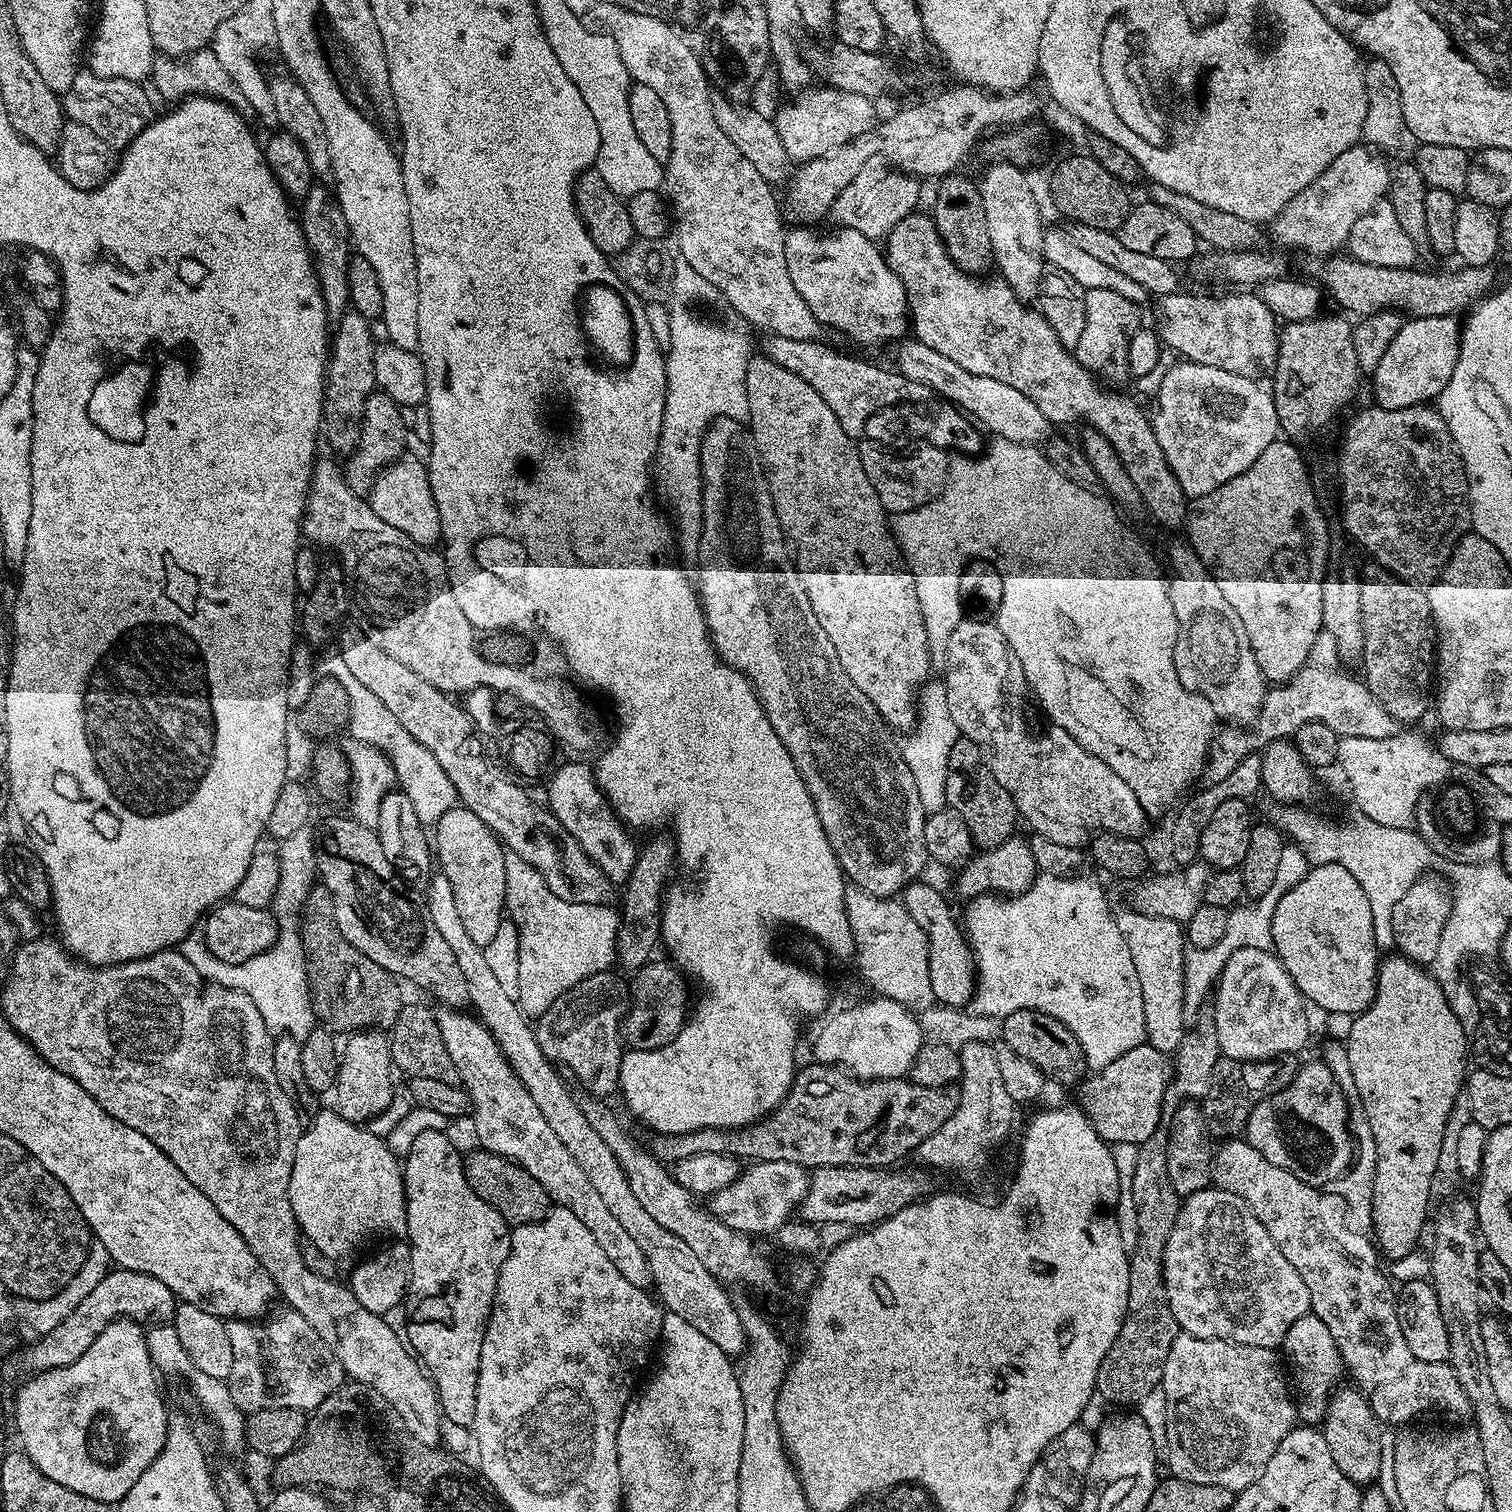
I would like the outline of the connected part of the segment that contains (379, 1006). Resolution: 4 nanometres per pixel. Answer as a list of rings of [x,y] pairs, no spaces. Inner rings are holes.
[[[319,882],[312,886],[304,900],[304,913],[301,916],[299,913],[298,916],[298,931],[308,963],[308,987],[312,994],[313,1017],[336,1034],[351,1034],[390,1026],[398,1018],[402,1007],[401,985],[397,977],[378,966],[378,962],[370,962],[366,954],[354,950],[354,946],[350,946],[346,938],[342,938],[330,890],[326,890],[326,886]]]

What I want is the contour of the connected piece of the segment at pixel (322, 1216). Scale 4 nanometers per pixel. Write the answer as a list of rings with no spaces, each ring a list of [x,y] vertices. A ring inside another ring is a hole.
[[[335,1110],[317,1111],[312,1123],[301,1131],[294,1154],[294,1170],[288,1187],[290,1206],[303,1239],[314,1242],[326,1258],[343,1262],[356,1252],[356,1247],[367,1236],[407,1237],[406,1194],[404,1170],[401,1161],[391,1152],[383,1139],[368,1131],[367,1127],[343,1120]]]

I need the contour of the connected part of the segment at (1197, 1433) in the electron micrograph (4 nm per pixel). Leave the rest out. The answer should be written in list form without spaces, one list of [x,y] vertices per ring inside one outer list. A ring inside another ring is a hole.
[[[1180,1332],[1174,1338],[1174,1346],[1170,1346],[1170,1358],[1166,1358],[1160,1388],[1166,1398],[1166,1446],[1163,1451],[1168,1455],[1168,1468],[1172,1471],[1169,1473],[1181,1480],[1222,1486],[1233,1494],[1259,1478],[1262,1470],[1266,1470],[1266,1462],[1270,1462],[1278,1446],[1282,1446],[1282,1438],[1298,1424],[1298,1404],[1290,1391],[1285,1365],[1271,1348],[1207,1340]]]

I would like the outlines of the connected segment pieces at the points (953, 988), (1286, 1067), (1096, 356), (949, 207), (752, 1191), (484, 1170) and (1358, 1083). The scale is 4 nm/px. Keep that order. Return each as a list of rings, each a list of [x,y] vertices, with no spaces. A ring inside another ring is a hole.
[[[917,882],[909,884],[902,893],[903,911],[907,912],[910,918],[914,918],[918,922],[918,926],[924,931],[928,937],[929,957],[926,961],[926,974],[930,978],[930,990],[932,991],[932,1000],[937,1005],[947,1005],[951,1009],[959,1009],[962,1005],[967,1005],[972,999],[972,994],[976,990],[976,981],[978,973],[976,970],[976,962],[972,955],[971,948],[968,947],[966,933],[958,923],[958,916],[952,913],[952,908],[948,905],[948,900],[935,888],[932,884],[924,884],[925,882]]]
[[[1289,1054],[1271,1060],[1229,1060],[1222,1058],[1214,1066],[1210,1090],[1202,1098],[1204,1116],[1209,1129],[1216,1138],[1228,1138],[1245,1127],[1258,1102],[1280,1092],[1296,1077],[1298,1061]]]
[[[1087,289],[1086,327],[1083,328],[1082,338],[1074,349],[1078,363],[1093,376],[1112,386],[1120,386],[1124,379],[1129,379],[1130,338],[1134,338],[1134,334],[1142,327],[1140,311],[1134,301],[1122,298],[1122,294],[1114,294],[1114,290]]]
[[[961,174],[939,177],[936,188],[936,201],[932,204],[930,215],[936,224],[940,241],[946,246],[950,258],[959,266],[961,272],[970,276],[983,277],[989,267],[993,267],[993,257],[986,226],[986,211],[977,181]]]
[[[752,1162],[741,1171],[740,1176],[730,1186],[714,1192],[710,1196],[710,1211],[723,1224],[734,1230],[747,1232],[753,1238],[760,1238],[763,1232],[774,1234],[783,1224],[793,1219],[802,1198],[806,1198],[809,1169],[794,1162]]]
[[[483,1150],[471,1152],[464,1156],[464,1173],[474,1194],[494,1206],[494,1210],[502,1214],[509,1226],[538,1222],[548,1214],[550,1201],[546,1190],[542,1190],[541,1184],[531,1174],[526,1174],[522,1166],[512,1163],[504,1156]]]
[[[1388,954],[1381,959],[1380,969],[1376,971],[1376,993],[1370,1002],[1370,1006],[1365,1012],[1359,1013],[1352,1021],[1352,1028],[1348,1032],[1346,1041],[1346,1051],[1350,1058],[1350,1074],[1352,1075],[1352,1087],[1355,1095],[1360,1095],[1359,1107],[1362,1109],[1368,1125],[1372,1131],[1372,1137],[1376,1143],[1376,1173],[1374,1174],[1374,1186],[1372,1187],[1372,1223],[1371,1231],[1376,1231],[1374,1235],[1375,1243],[1379,1251],[1385,1257],[1393,1256],[1400,1260],[1403,1256],[1408,1256],[1416,1248],[1416,1243],[1420,1240],[1420,1235],[1424,1232],[1424,1223],[1428,1220],[1428,1203],[1432,1200],[1432,1183],[1437,1183],[1438,1173],[1436,1167],[1442,1154],[1442,1142],[1444,1131],[1446,1130],[1447,1116],[1451,1108],[1458,1103],[1462,1096],[1462,1089],[1466,1084],[1466,1067],[1464,1060],[1470,1056],[1470,1036],[1458,1022],[1454,1010],[1450,1010],[1450,1002],[1446,1002],[1446,994],[1442,994],[1442,986],[1438,986],[1435,976],[1427,967],[1414,963],[1399,954]]]

